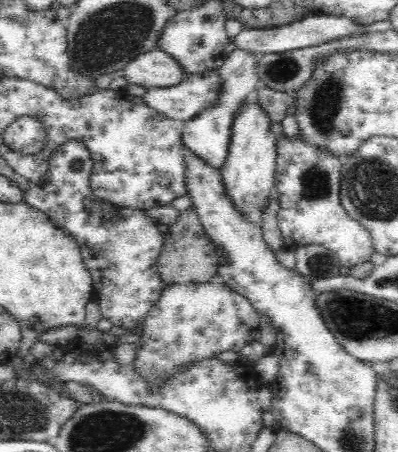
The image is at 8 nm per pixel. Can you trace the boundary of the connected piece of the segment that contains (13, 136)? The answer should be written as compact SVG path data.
M21 117L14 125L6 128L4 142L23 155L42 154L45 146L44 123L32 117Z

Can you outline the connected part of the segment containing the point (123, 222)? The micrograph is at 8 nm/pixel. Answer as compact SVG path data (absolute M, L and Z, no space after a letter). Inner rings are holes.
M78 139L68 140L61 144L50 157L50 180L44 184L34 186L23 193L24 202L39 211L46 213L54 224L70 236L81 248L81 255L86 268L93 277L93 297L99 304L102 318L108 319L115 326L126 330L133 330L137 323L144 320L152 305L161 297L166 285L162 275L158 272L157 258L163 247L166 234L160 232L146 211L108 205L92 205L94 196L91 196L89 176L93 171L93 160L88 147Z

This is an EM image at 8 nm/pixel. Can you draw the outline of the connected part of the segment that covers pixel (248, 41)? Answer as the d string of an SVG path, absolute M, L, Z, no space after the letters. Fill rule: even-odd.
M315 12L298 22L292 22L279 27L262 30L242 29L242 32L233 38L233 43L235 50L243 50L248 54L259 56L288 52L288 50L300 50L300 48L308 48L309 46L318 46L319 44L324 44L346 35L358 35L358 31L361 34L361 24L356 24L347 18L338 18Z

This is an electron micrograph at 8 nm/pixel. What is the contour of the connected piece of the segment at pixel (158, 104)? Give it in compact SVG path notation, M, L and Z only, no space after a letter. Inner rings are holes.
M210 70L204 76L186 76L177 85L171 87L151 88L144 93L141 99L144 105L152 111L170 120L185 121L202 112L210 101L217 99L221 90L218 71Z

